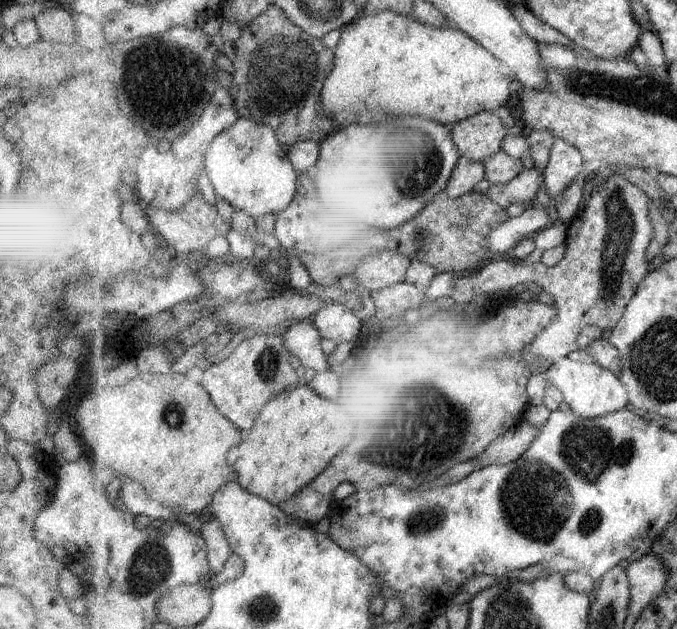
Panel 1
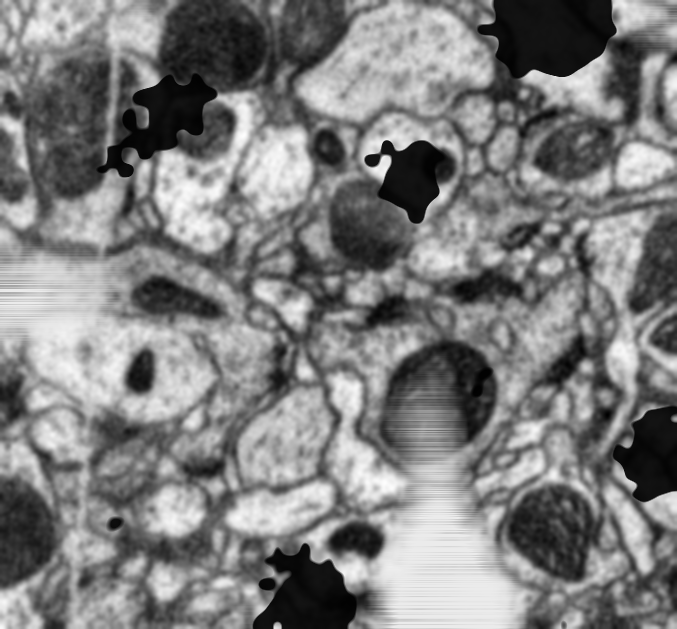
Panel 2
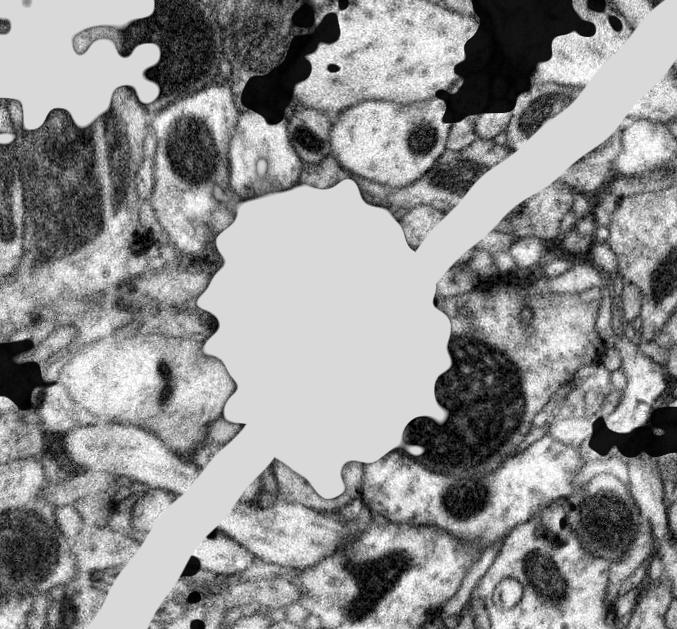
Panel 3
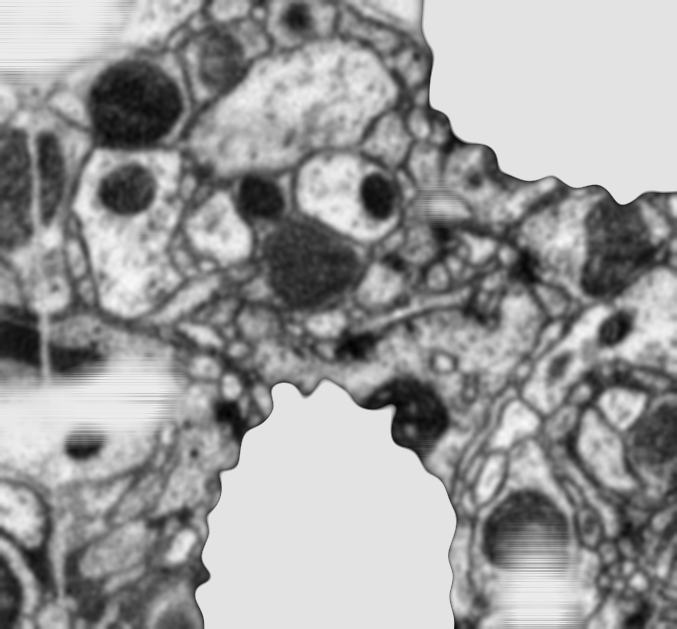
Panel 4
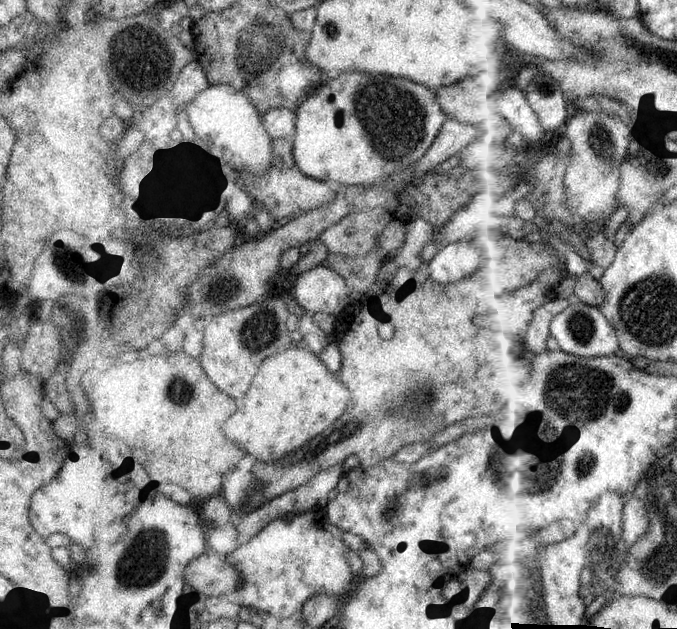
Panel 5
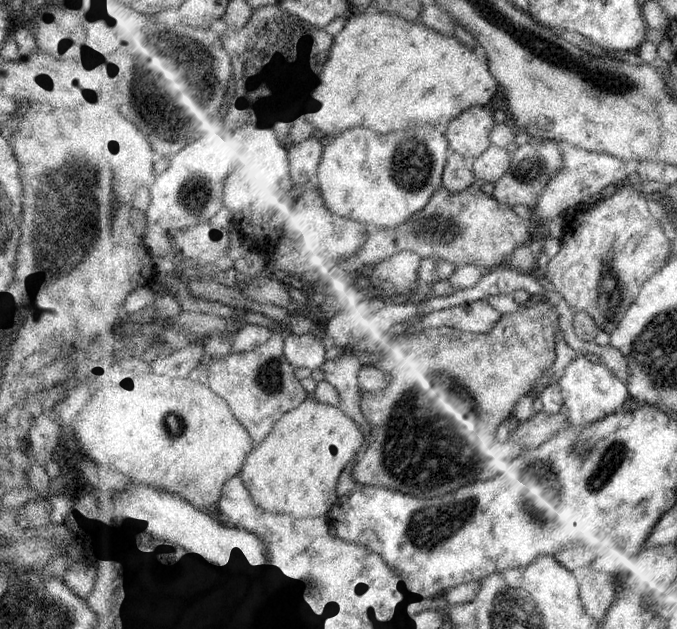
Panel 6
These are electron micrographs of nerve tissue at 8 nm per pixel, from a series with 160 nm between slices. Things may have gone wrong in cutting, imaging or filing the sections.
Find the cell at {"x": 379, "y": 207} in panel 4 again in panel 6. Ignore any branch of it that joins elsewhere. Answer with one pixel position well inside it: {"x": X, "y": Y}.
{"x": 381, "y": 180}

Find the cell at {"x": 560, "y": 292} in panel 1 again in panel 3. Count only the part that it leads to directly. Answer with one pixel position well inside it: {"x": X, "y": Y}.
{"x": 668, "y": 239}

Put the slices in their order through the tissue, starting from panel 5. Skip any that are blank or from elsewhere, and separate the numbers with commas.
5, 1, 6, 3, 2, 4

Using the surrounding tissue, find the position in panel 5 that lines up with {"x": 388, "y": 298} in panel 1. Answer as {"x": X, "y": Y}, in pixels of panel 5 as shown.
{"x": 381, "y": 266}

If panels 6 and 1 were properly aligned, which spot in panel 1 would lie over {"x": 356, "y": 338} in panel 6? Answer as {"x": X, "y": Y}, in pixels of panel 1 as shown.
{"x": 349, "y": 334}

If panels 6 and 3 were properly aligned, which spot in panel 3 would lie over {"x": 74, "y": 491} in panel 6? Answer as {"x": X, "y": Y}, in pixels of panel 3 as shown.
{"x": 69, "y": 439}

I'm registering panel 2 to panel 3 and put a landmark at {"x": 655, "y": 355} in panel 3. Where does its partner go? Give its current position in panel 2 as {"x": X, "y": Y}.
{"x": 616, "y": 361}

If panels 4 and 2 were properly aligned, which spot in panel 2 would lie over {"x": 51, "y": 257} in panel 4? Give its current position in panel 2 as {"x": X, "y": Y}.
{"x": 118, "y": 187}

